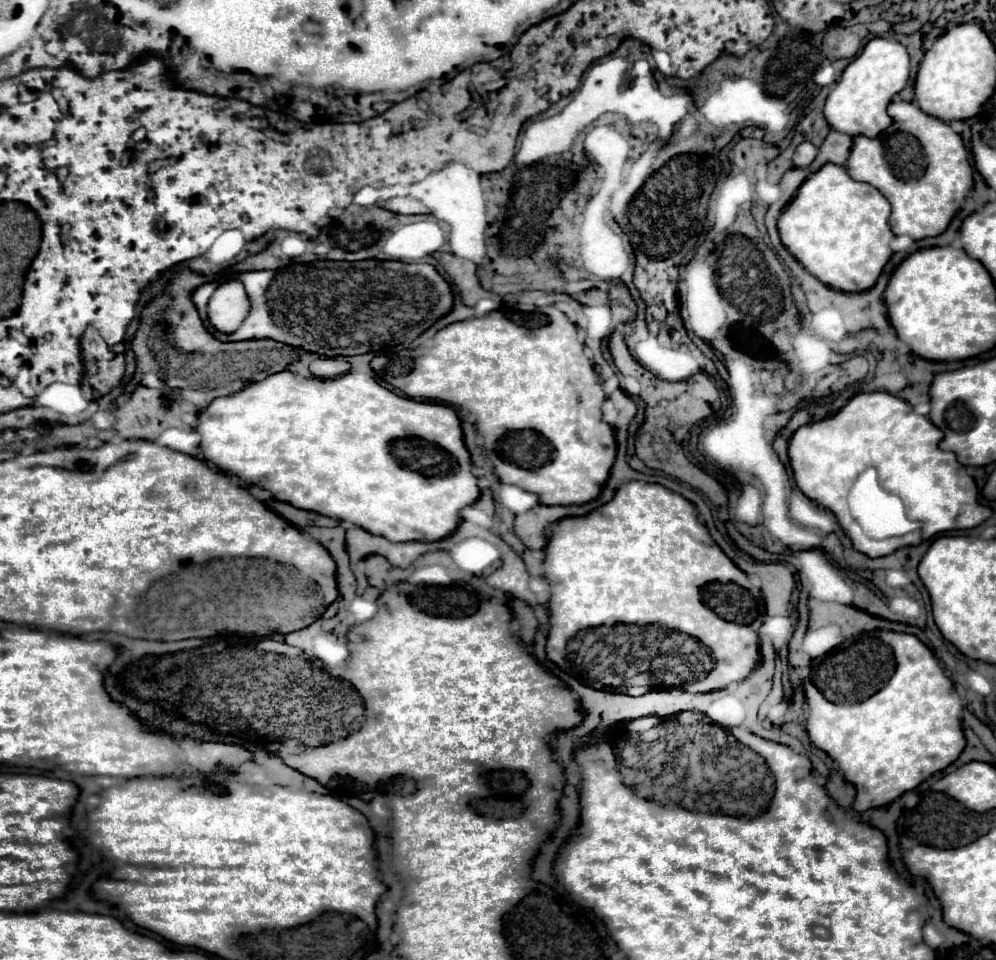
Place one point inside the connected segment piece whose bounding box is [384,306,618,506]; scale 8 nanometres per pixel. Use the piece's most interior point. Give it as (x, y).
(538, 402)

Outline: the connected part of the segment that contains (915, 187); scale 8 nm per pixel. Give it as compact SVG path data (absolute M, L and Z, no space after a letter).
M894 100L888 106L888 114L894 124L878 138L854 138L846 170L854 180L878 188L888 198L892 204L890 228L896 236L906 234L912 240L940 236L974 192L974 176L964 140L946 122L924 114L912 102Z

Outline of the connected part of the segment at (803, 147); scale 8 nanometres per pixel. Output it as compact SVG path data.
M802 142L794 152L794 166L796 168L808 168L818 154L818 148L812 142Z

